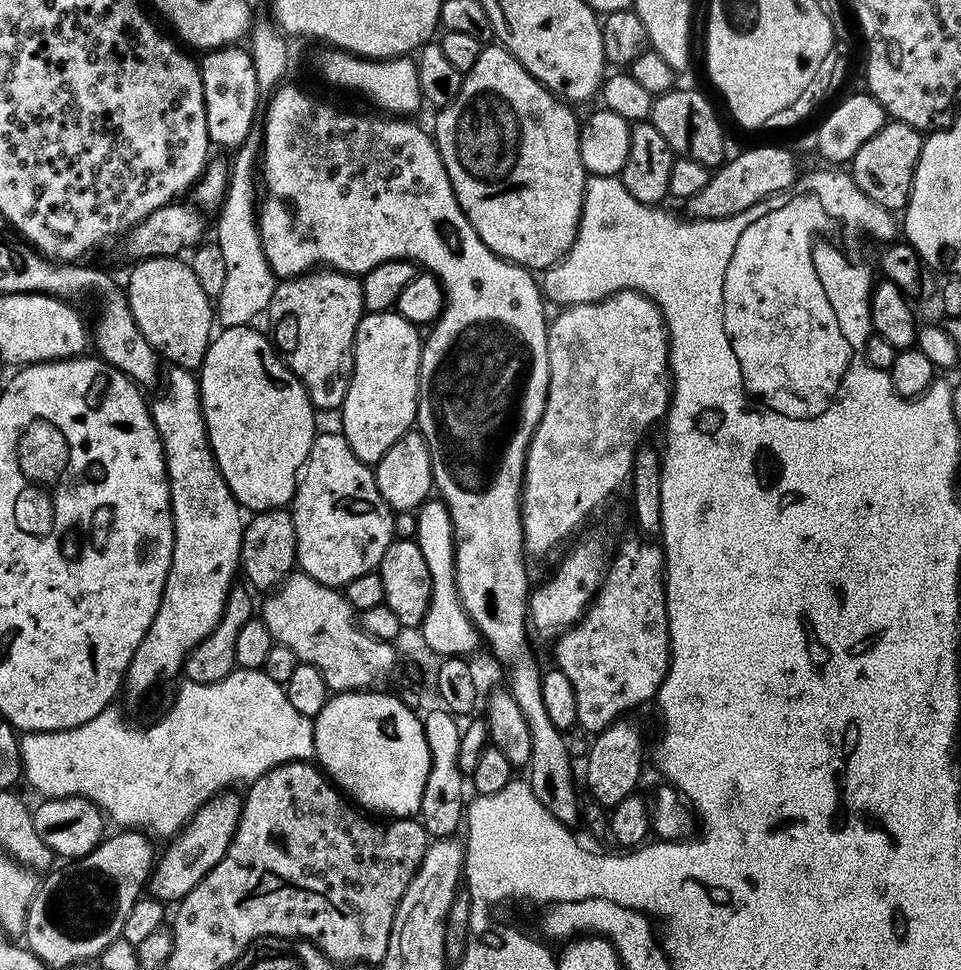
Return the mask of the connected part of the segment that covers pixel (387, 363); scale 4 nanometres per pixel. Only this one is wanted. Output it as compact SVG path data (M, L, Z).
M395 310L369 312L356 328L356 342L352 353L352 381L346 390L343 408L338 416L344 423L342 434L350 442L350 450L365 464L374 466L416 424L416 398L420 395L420 350L417 325L402 318Z

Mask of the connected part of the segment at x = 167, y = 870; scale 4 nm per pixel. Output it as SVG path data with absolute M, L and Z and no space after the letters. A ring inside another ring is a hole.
M236 790L217 792L167 841L168 849L161 856L159 853L150 877L150 888L157 900L179 902L186 894L190 894L190 890L194 890L194 886L198 886L205 874L218 866L240 821L242 796L238 793Z

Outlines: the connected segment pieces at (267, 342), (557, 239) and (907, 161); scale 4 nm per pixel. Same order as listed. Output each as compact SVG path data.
M247 324L234 326L233 328L221 327L213 335L212 342L206 350L206 358L200 363L198 369L200 406L204 409L204 424L208 427L208 441L212 447L212 453L216 456L216 464L220 468L222 475L224 475L224 480L228 483L228 488L232 491L232 497L236 499L236 503L240 505L241 509L248 511L249 508L249 513L252 514L265 512L271 508L283 508L291 505L292 497L296 495L296 486L300 473L304 464L308 461L312 439L318 434L318 427L316 428L317 413L314 411L310 398L306 394L303 382L288 369L281 353L274 347L273 341L265 333L264 336L256 329L256 326Z
M492 42L481 47L478 62L474 62L474 66L470 71L464 73L462 90L458 90L458 98L454 98L454 102L450 102L445 108L441 108L435 113L436 132L434 131L434 139L436 148L439 150L442 162L446 166L446 174L450 178L450 186L458 198L458 206L462 206L470 226L474 226L478 238L482 238L482 242L488 249L504 260L508 260L512 264L520 264L529 270L543 270L558 263L570 250L570 246L578 234L580 215L584 205L586 173L580 157L581 121L576 120L575 114L567 107L571 108L561 97L550 91L545 84L539 84L525 70L522 62L518 62L518 58L514 58L514 54L510 54L507 48L499 43Z
M889 119L882 130L878 130L874 138L869 138L850 161L850 175L858 190L862 190L866 198L874 198L874 202L888 212L899 213L908 204L924 141L921 129L901 120Z

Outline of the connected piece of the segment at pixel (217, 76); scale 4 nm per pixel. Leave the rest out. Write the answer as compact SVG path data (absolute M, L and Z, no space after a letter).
M240 46L214 48L205 51L203 56L204 60L199 61L199 66L200 77L204 83L209 141L213 145L221 144L224 148L236 150L257 123L256 103L261 103L262 100L252 56L243 47L240 49Z

